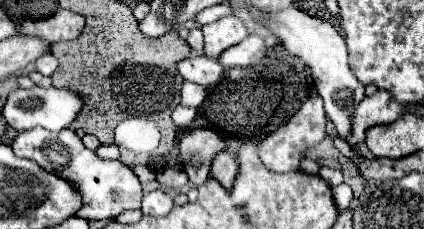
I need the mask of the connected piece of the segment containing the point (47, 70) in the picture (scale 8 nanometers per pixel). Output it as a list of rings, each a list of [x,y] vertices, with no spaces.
[[[45,54],[35,62],[35,66],[37,66],[37,72],[41,72],[43,76],[51,76],[57,70],[57,58],[53,54]]]

